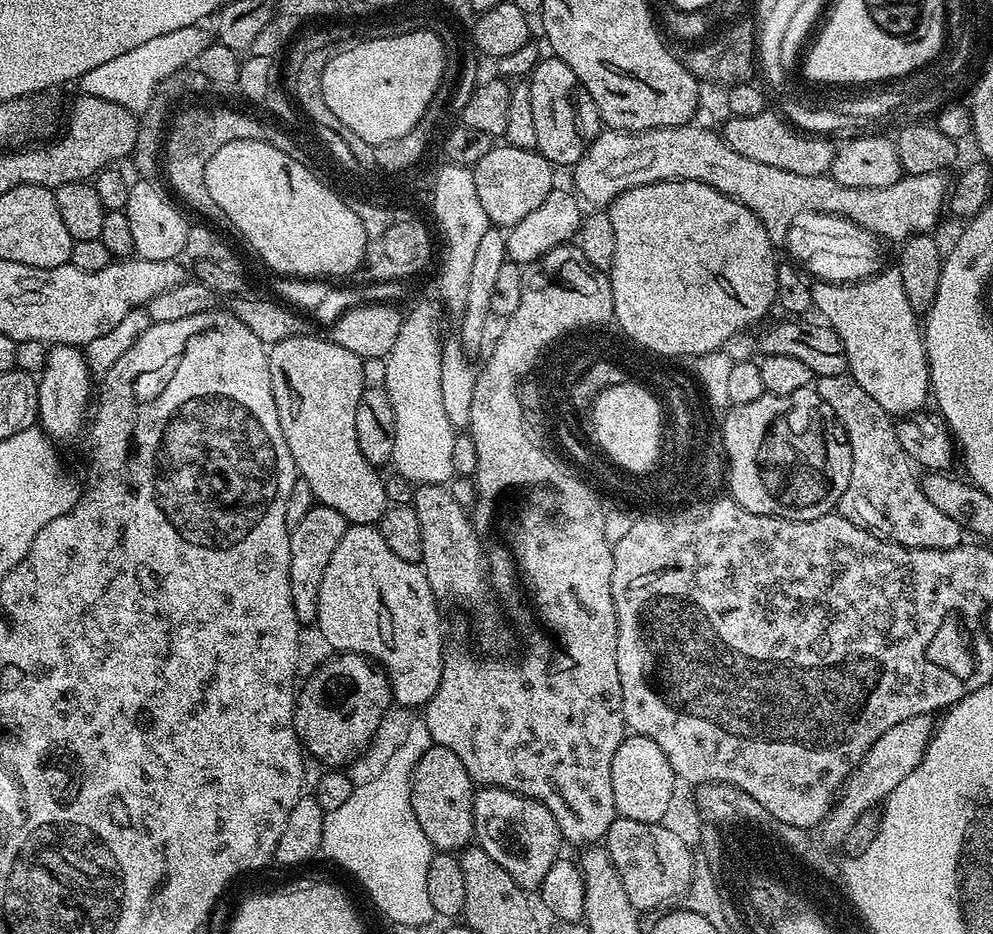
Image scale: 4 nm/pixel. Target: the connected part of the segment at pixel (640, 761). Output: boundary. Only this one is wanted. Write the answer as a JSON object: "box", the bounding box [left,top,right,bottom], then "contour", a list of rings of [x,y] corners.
{"box":[610,735,678,823],"contour":[[[625,735],[622,746],[618,746],[618,750],[614,754],[614,766],[610,766],[610,786],[614,786],[614,806],[617,816],[634,818],[634,822],[661,823],[667,813],[673,811],[672,795],[676,792],[676,784],[678,785],[676,771],[670,766],[666,754],[662,754],[662,750],[658,750],[658,742],[645,736]]]}

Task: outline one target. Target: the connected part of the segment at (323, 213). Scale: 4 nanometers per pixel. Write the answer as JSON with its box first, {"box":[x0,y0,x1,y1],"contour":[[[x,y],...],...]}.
{"box":[206,139,367,278],"contour":[[[267,139],[263,140],[235,140],[226,142],[214,153],[214,158],[206,162],[206,190],[210,190],[210,198],[218,202],[221,217],[229,220],[238,231],[244,235],[244,240],[264,259],[264,264],[268,268],[273,268],[273,273],[281,276],[306,276],[309,278],[321,278],[320,276],[348,276],[352,271],[359,269],[364,263],[364,255],[367,254],[366,230],[363,228],[362,220],[358,218],[348,200],[344,201],[339,191],[333,190],[313,169],[307,168],[302,162],[291,157],[288,150],[275,148],[268,144]]]}

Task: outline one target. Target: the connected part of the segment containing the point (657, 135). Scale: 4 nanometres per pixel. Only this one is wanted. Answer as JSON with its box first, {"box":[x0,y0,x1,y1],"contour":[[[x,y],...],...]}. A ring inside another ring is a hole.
{"box":[571,123,950,242],"contour":[[[695,123],[679,124],[673,128],[655,128],[645,132],[618,132],[615,130],[601,131],[600,135],[582,154],[582,158],[571,169],[572,180],[576,183],[575,191],[581,201],[589,200],[592,206],[607,206],[611,204],[618,194],[622,194],[631,188],[646,186],[654,182],[666,182],[667,180],[693,180],[702,182],[730,198],[734,198],[742,206],[746,206],[766,226],[768,235],[774,242],[782,242],[786,239],[787,228],[795,216],[802,213],[824,213],[826,215],[842,216],[851,221],[859,221],[860,212],[868,211],[866,228],[872,233],[879,233],[879,228],[888,228],[892,236],[900,232],[900,196],[908,196],[908,232],[912,234],[928,234],[932,227],[940,220],[940,211],[946,208],[946,201],[950,191],[949,181],[935,172],[934,174],[918,174],[910,176],[901,175],[894,186],[886,186],[882,189],[883,195],[888,196],[888,216],[880,212],[881,190],[858,190],[854,186],[842,186],[831,174],[822,176],[803,176],[802,174],[790,174],[786,170],[780,170],[776,166],[763,165],[762,162],[754,162],[752,158],[742,158],[728,143],[719,131],[711,132],[708,128],[695,128]]]}

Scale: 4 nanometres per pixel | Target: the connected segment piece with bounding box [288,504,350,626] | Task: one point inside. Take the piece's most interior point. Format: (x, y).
(312, 543)

